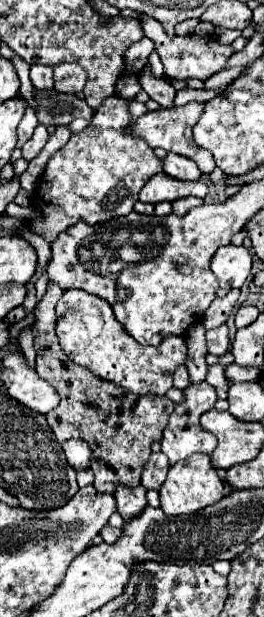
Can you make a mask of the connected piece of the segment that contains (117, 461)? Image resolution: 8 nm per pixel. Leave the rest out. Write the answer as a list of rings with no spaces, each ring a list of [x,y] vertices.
[[[48,286],[42,302],[36,306],[36,322],[32,326],[34,332],[34,348],[36,348],[36,372],[40,378],[50,382],[60,394],[60,406],[52,410],[46,420],[56,440],[62,444],[70,438],[86,440],[92,446],[92,462],[90,470],[94,472],[94,488],[104,494],[116,494],[118,486],[136,488],[140,486],[140,476],[144,464],[152,454],[152,444],[162,440],[162,432],[168,424],[168,416],[174,410],[174,404],[166,396],[144,396],[136,398],[136,394],[128,394],[94,374],[88,374],[82,366],[76,366],[58,344],[54,334],[56,314],[54,306],[60,300],[64,290],[58,286]]]

